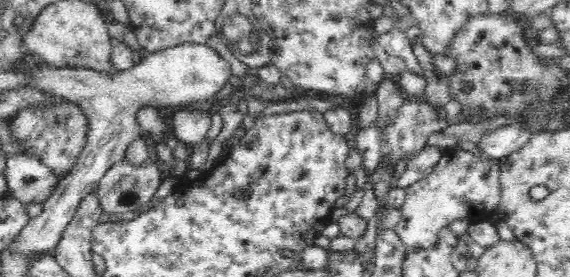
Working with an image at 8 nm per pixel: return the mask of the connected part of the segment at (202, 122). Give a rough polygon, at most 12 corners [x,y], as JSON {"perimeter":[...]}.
{"perimeter":[[209,111],[171,113],[178,141],[198,144],[211,128]]}

